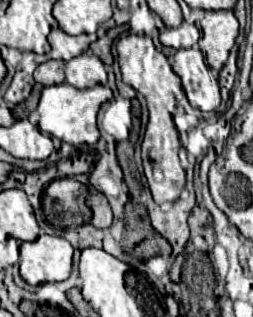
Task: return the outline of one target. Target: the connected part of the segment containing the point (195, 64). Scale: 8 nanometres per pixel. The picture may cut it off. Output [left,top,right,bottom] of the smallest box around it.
[174,47,220,111]

